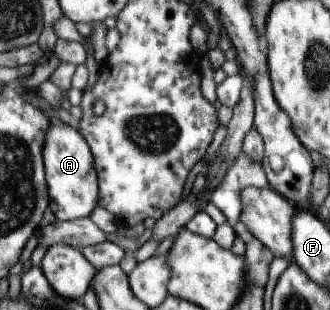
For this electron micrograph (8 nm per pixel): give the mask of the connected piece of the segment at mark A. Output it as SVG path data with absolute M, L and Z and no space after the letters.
M51 120L44 134L41 156L52 215L57 221L88 217L96 206L98 186L93 157L81 133L59 120Z

